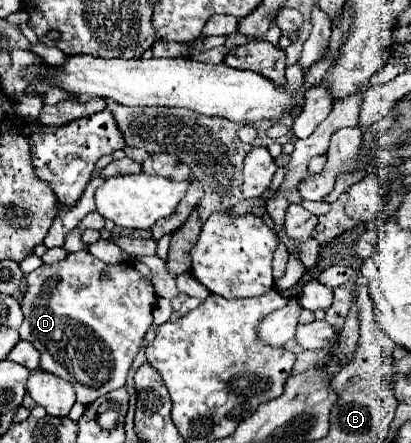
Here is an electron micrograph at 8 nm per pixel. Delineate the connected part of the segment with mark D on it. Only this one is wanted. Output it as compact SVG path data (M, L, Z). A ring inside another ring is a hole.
M89 250L73 252L57 264L39 266L31 274L27 274L27 284L27 294L21 300L25 320L19 328L19 334L21 340L31 342L41 352L39 370L71 382L77 392L77 402L85 406L93 404L93 400L97 400L99 396L125 386L131 362L143 346L143 336L153 322L151 312L157 304L153 284L147 282L131 262L105 264Z

